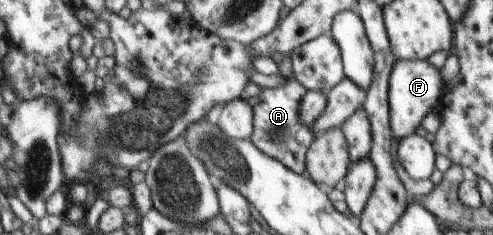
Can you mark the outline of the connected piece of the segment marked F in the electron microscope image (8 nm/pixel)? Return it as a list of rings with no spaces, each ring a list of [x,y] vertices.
[[[397,60],[389,77],[389,118],[394,139],[400,141],[415,133],[429,112],[435,111],[444,97],[445,81],[441,71],[426,60]]]

